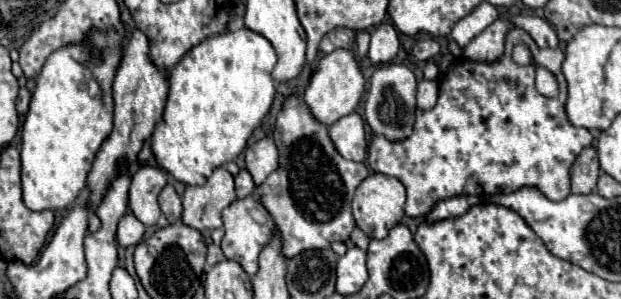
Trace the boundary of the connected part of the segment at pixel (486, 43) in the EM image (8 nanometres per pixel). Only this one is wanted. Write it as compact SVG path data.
M498 17L490 27L486 27L472 43L464 47L464 57L474 61L498 61L504 53L504 37L512 29L510 19Z

